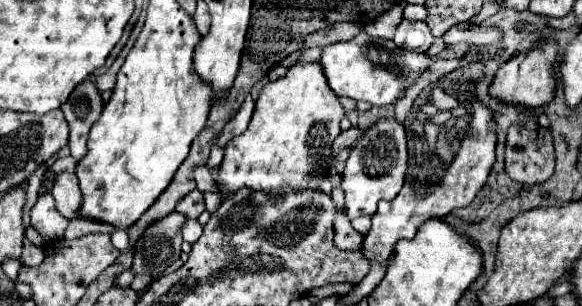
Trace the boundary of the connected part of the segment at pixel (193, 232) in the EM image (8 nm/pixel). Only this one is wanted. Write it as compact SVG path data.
M186 219L182 225L182 237L188 243L194 243L202 235L202 225L196 219Z

